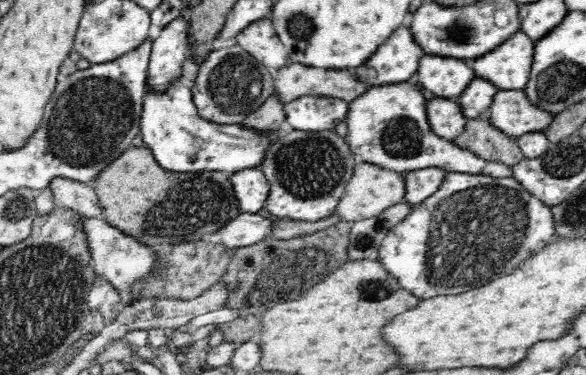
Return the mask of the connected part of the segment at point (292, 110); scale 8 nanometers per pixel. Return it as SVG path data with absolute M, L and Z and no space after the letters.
M301 96L285 104L286 126L308 132L334 131L338 124L344 125L348 120L348 108L349 102L339 98Z

